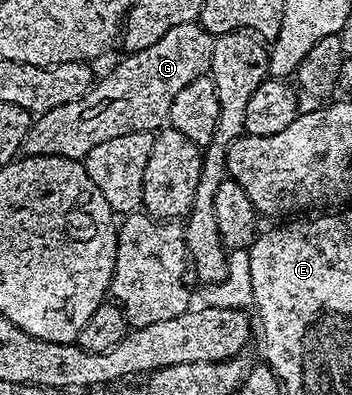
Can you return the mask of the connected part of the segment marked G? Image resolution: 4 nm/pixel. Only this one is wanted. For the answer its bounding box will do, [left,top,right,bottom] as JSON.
[23,22,213,161]

